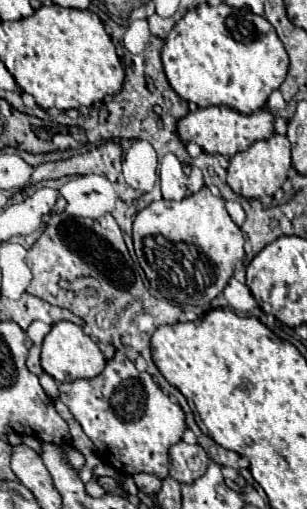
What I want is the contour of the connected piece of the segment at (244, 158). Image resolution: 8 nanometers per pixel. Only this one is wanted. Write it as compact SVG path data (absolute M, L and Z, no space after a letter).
M272 135L264 141L256 141L246 151L230 157L228 165L228 185L236 195L246 199L260 199L264 195L274 195L288 177L290 163L290 141L284 135Z

